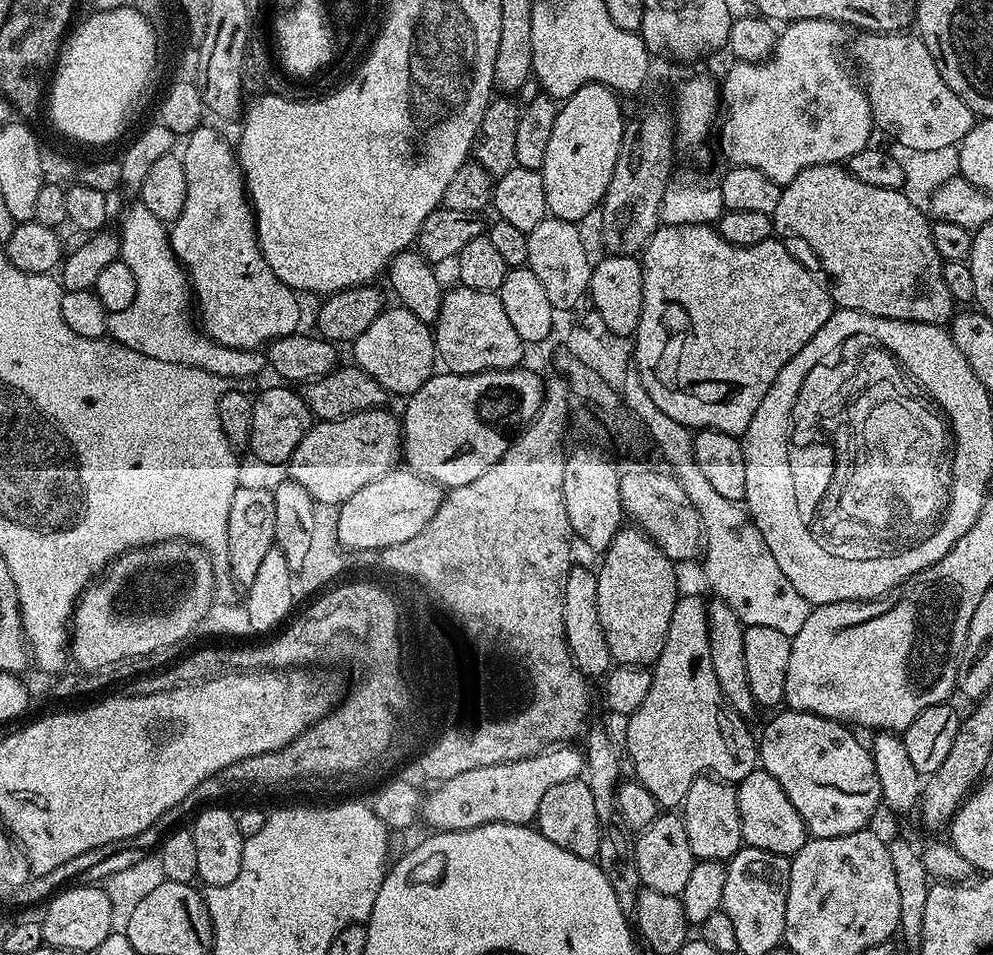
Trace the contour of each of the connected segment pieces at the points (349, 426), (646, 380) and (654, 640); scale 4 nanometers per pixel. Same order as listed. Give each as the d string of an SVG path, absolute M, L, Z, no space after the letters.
M387 407L371 408L341 420L313 423L288 459L287 479L298 482L298 486L302 486L317 505L344 504L350 494L382 478L382 474L392 471L401 459L402 424L388 411Z
M664 224L657 228L656 233L642 249L642 314L634 333L634 370L642 378L642 386L646 386L646 394L674 422L682 422L682 426L693 430L718 430L722 434L743 437L744 431L750 426L750 418L754 418L754 410L762 406L762 398L766 398L766 390L774 386L774 378L826 326L832 317L834 305L829 289L824 288L792 257L792 252L779 239L773 238L766 242L758 242L758 246L734 246L726 242L711 224L670 225Z
M635 526L617 532L612 545L604 549L602 559L604 565L596 572L598 618L612 659L620 666L655 665L662 654L670 630L670 614L674 614L678 599L677 565Z

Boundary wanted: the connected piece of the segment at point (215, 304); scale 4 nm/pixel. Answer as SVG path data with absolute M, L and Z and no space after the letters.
M201 126L189 132L183 144L184 152L182 151L182 159L184 162L184 169L186 170L186 204L182 210L182 214L177 220L171 221L170 241L173 254L176 256L177 260L182 262L184 272L190 277L190 292L194 297L194 308L196 312L197 310L200 311L200 318L198 316L199 327L206 336L213 340L213 342L226 347L242 349L260 350L271 344L273 340L277 340L283 336L291 336L293 332L301 327L301 297L297 295L293 288L283 284L278 278L278 274L274 274L270 270L270 266L266 266L266 262L262 258L260 247L256 241L256 218L252 215L252 205L244 186L244 174L240 170L240 162L236 158L233 145L231 143L227 144L214 129L207 128L207 126Z

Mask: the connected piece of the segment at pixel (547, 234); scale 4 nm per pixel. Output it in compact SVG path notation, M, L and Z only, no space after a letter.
M545 216L528 234L528 262L526 267L542 282L546 298L557 313L568 312L580 304L580 299L589 295L588 283L592 277L593 257L582 244L582 234L573 221L557 216Z

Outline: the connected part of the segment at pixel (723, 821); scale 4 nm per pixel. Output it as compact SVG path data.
M708 774L699 776L690 790L686 790L682 819L686 826L686 838L690 838L690 850L697 860L727 862L742 847L738 798L736 788L731 783L717 780Z

